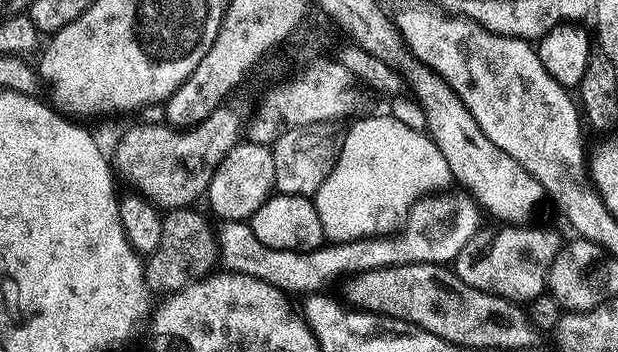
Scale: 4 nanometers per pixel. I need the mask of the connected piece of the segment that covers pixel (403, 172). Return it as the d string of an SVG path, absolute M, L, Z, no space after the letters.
M364 117L361 121L356 121L352 125L352 130L348 134L343 134L342 140L338 145L336 155L336 165L330 171L330 175L326 175L326 179L322 183L322 187L318 187L318 191L314 195L316 210L318 211L318 219L322 219L322 227L324 228L324 236L329 242L338 241L358 241L370 237L383 237L392 235L403 226L408 219L408 212L412 210L412 204L420 200L421 197L439 194L441 191L447 190L453 184L452 172L446 164L446 159L442 159L442 151L438 151L438 147L433 143L432 138L428 136L423 128L411 129L404 121L399 121L396 117Z

